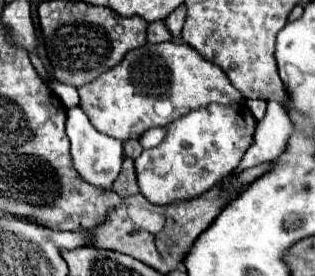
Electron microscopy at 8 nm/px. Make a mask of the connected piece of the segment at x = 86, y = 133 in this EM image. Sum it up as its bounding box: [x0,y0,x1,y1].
[66,107,124,189]

